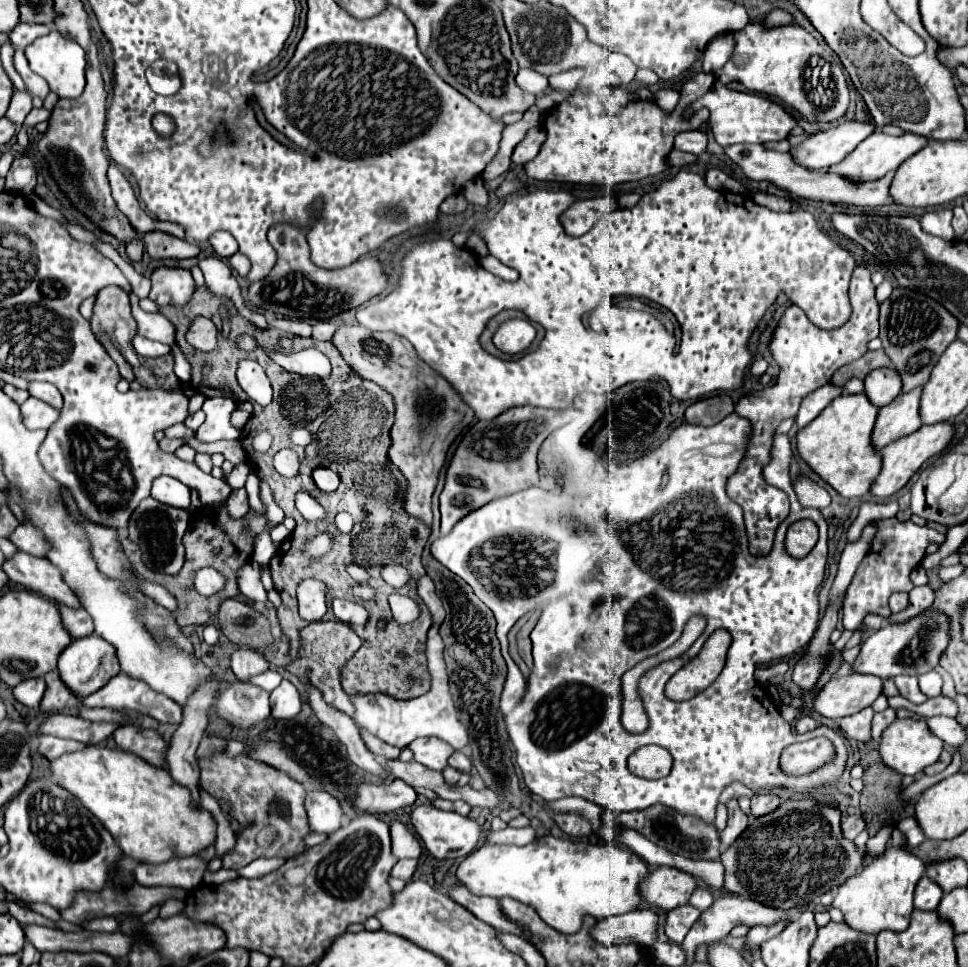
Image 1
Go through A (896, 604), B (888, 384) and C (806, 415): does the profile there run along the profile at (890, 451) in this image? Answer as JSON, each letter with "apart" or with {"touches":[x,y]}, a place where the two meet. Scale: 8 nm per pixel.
{"A":"apart","B":"apart","C":"apart"}

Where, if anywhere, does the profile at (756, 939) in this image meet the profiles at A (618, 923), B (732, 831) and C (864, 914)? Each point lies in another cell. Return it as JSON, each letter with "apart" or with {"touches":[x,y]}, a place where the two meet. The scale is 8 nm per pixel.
{"A":"apart","B":"apart","C":"apart"}

